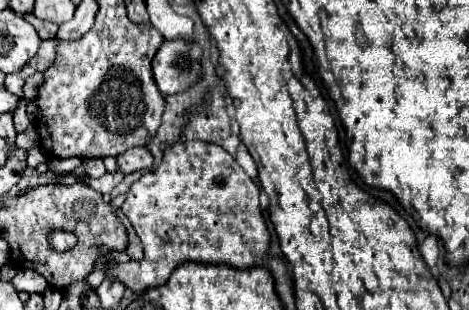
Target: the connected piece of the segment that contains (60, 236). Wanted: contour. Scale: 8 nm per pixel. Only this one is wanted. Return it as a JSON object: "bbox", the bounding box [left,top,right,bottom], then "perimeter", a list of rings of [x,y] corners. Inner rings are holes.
{"bbox":[51,230,75,250],"perimeter":[[[57,230],[55,234],[51,234],[51,244],[55,246],[55,250],[69,250],[71,246],[75,246],[75,236],[63,230]]]}

